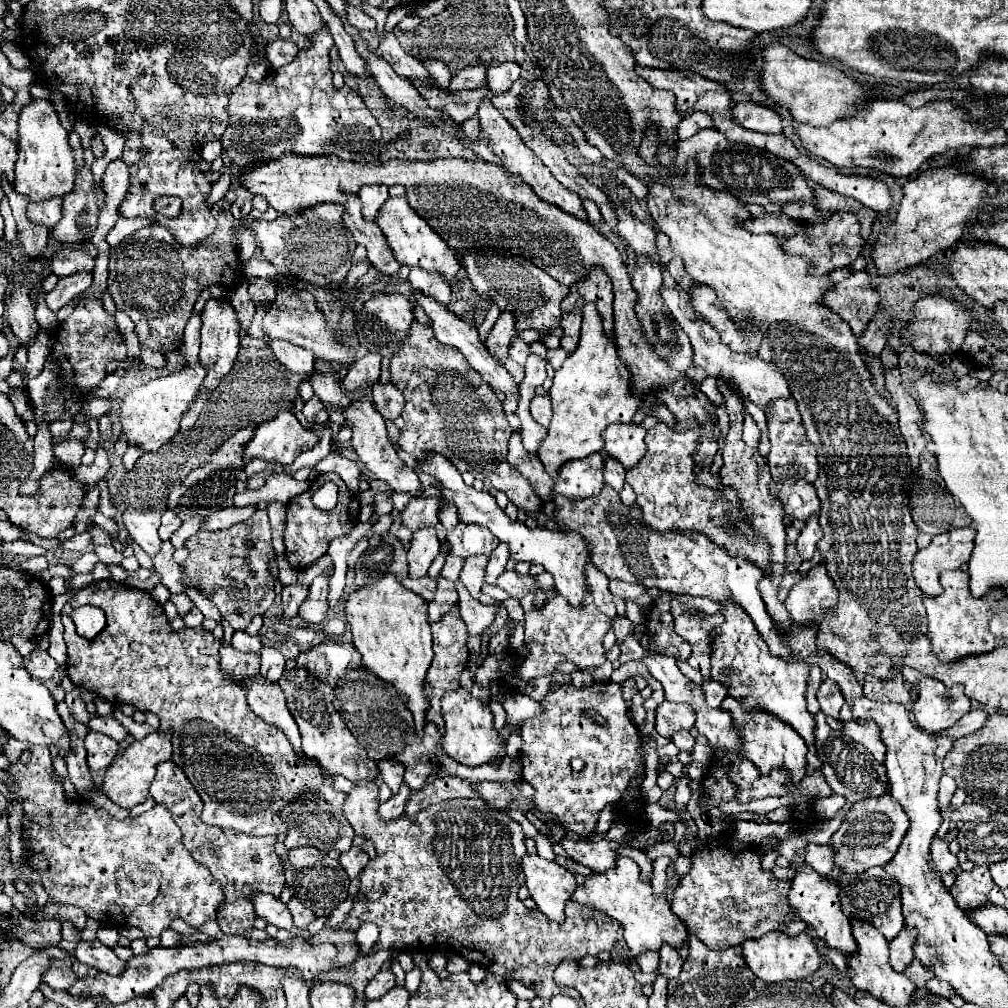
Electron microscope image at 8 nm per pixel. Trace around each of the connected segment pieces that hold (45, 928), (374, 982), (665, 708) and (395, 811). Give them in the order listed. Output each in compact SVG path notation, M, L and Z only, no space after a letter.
M12 912L12 932L18 934L16 940L32 946L32 948L44 948L44 946L56 946L60 940L60 922L58 920L42 919L32 920L20 912Z
M380 970L380 972L368 982L364 994L366 994L368 1000L374 1000L374 998L384 996L394 984L396 984L396 976L392 974L392 970Z
M664 700L656 710L656 732L670 738L678 730L692 730L694 720L696 714L690 704L674 704Z
M402 784L400 792L398 792L396 796L392 796L388 802L380 804L380 810L378 810L380 816L382 816L384 820L392 820L392 818L402 816L404 808L406 808L406 800L408 800L410 794L412 794L412 790L410 790L406 784Z

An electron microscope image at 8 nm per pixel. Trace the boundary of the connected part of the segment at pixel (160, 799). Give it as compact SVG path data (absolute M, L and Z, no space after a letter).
M172 760L158 764L156 778L150 786L150 796L156 800L156 804L168 808L172 812L174 822L182 830L182 842L190 850L192 858L200 864L206 864L212 872L212 876L222 884L222 892L226 896L220 912L218 912L218 924L224 934L238 934L242 936L246 930L252 928L252 922L256 918L250 894L256 890L270 892L274 896L280 896L280 890L284 886L282 876L282 864L280 858L274 852L276 838L274 836L250 836L242 832L230 832L222 830L218 826L208 826L200 820L202 812L202 800L198 792L192 788L190 780L186 780L186 774L182 768L178 768Z

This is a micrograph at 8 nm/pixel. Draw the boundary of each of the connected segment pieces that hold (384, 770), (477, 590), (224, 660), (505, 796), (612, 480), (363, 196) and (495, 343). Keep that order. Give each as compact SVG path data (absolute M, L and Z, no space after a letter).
M382 760L382 762L378 762L378 770L380 770L380 778L388 784L392 794L396 794L402 784L406 766L400 762L394 762L394 760Z
M478 554L478 556L468 556L466 564L460 572L460 582L466 586L466 590L474 596L482 596L482 584L485 583L486 560L488 556Z
M222 642L220 646L220 664L236 682L244 682L248 676L256 676L260 668L260 654L238 652L232 644Z
M478 782L474 784L478 790L478 796L484 798L490 806L494 806L496 810L504 810L510 802L510 794L498 784L498 782Z
M604 454L604 480L606 480L606 484L610 484L616 492L620 492L622 484L624 484L624 474L626 474L626 468L622 468L622 464L618 464L618 460L612 460L610 456Z
M366 186L366 188L360 188L358 198L362 200L364 218L374 220L374 216L378 214L378 210L388 198L388 188L386 186Z
M504 310L496 324L492 326L492 330L488 332L488 338L486 338L486 348L488 352L500 362L504 364L506 358L508 358L508 348L510 348L510 342L514 338L514 324L516 324L516 316L508 310Z

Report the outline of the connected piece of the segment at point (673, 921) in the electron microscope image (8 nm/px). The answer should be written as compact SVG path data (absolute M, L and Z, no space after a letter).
M618 856L614 868L598 874L592 872L590 876L586 876L584 884L574 890L572 900L602 910L610 918L618 920L624 928L624 940L634 956L638 956L644 950L660 950L664 942L668 942L674 948L680 948L688 938L684 922L678 920L678 916L674 918L674 912L670 910L666 898L656 898L652 894L652 886L640 880L640 868L632 858Z

